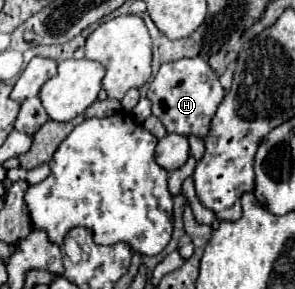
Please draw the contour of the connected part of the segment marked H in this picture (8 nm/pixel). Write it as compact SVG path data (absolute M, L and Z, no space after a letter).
M182 58L162 64L148 88L152 114L162 120L168 132L176 132L182 136L196 134L200 138L206 138L210 130L210 120L216 114L216 108L222 102L224 94L226 92L218 82L216 72L202 58Z

